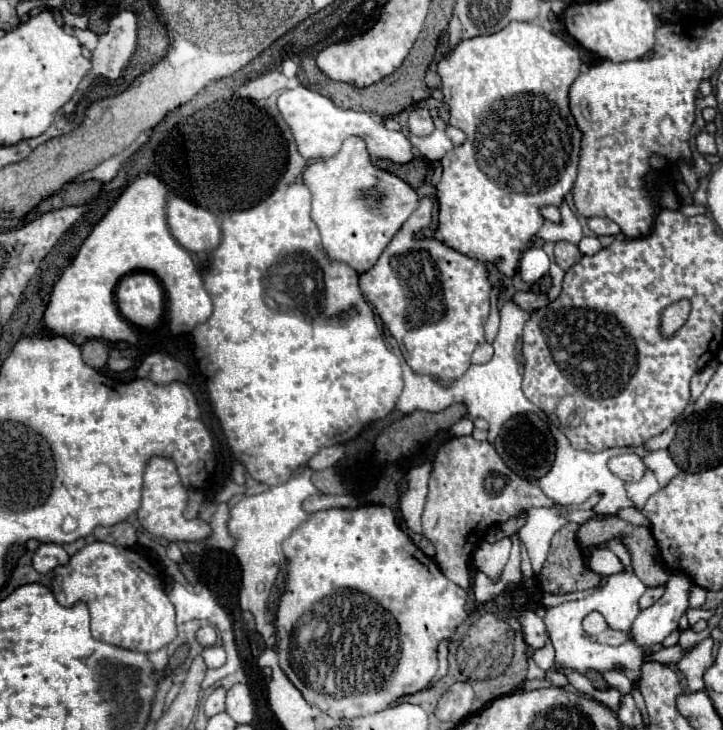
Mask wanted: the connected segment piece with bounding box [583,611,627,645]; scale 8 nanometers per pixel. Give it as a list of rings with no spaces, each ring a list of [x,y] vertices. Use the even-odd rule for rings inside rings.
[[[591,611],[583,619],[583,631],[589,639],[593,639],[597,643],[605,643],[605,645],[621,645],[627,639],[625,633],[615,631],[615,629],[607,629],[605,627],[605,617],[599,611]]]

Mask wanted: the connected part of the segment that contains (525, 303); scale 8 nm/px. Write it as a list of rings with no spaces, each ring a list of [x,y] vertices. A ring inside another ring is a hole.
[[[517,291],[511,299],[513,299],[513,303],[517,303],[525,311],[537,311],[537,309],[541,309],[541,307],[545,307],[549,303],[545,293],[531,293],[531,291],[527,291],[527,293]]]

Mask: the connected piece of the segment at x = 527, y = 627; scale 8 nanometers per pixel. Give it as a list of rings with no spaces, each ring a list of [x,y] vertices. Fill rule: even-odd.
[[[529,609],[521,611],[519,619],[521,619],[521,625],[523,625],[527,645],[531,645],[533,649],[541,649],[547,643],[547,627],[545,627],[543,619],[537,617],[537,613],[529,611]]]

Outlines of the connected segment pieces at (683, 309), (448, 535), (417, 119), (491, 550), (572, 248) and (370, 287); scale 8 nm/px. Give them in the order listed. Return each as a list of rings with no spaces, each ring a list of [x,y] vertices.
[[[685,299],[685,301],[677,301],[673,303],[671,307],[667,307],[663,311],[663,323],[661,323],[661,331],[665,335],[671,335],[675,333],[685,321],[687,321],[687,315],[691,311],[691,303]]]
[[[471,435],[469,437],[457,437],[451,439],[449,443],[439,447],[439,453],[433,463],[431,479],[429,479],[429,495],[423,511],[423,535],[435,545],[437,555],[435,561],[441,569],[441,573],[457,583],[463,589],[469,589],[469,569],[467,569],[467,559],[471,551],[479,545],[479,541],[485,537],[485,531],[495,525],[503,523],[511,517],[517,517],[523,509],[529,511],[533,507],[553,507],[555,503],[547,499],[544,493],[541,493],[540,487],[535,482],[527,481],[513,473],[499,453],[493,449],[489,441],[475,441]]]
[[[413,109],[409,115],[409,131],[417,137],[427,137],[435,131],[433,119],[427,109]]]
[[[503,537],[497,543],[481,543],[475,549],[475,565],[483,573],[487,573],[491,579],[497,579],[501,569],[505,567],[511,551],[511,537]]]
[[[557,241],[555,243],[555,263],[561,267],[561,269],[569,269],[573,263],[577,263],[581,259],[581,251],[577,249],[577,245],[573,243],[567,243],[567,241]]]
[[[423,197],[375,267],[359,277],[359,283],[363,295],[397,339],[407,365],[415,373],[433,375],[449,385],[449,379],[457,379],[469,369],[473,349],[485,341],[483,323],[491,309],[491,283],[485,263],[465,257],[437,239],[417,235],[429,227],[431,209],[431,199]]]

